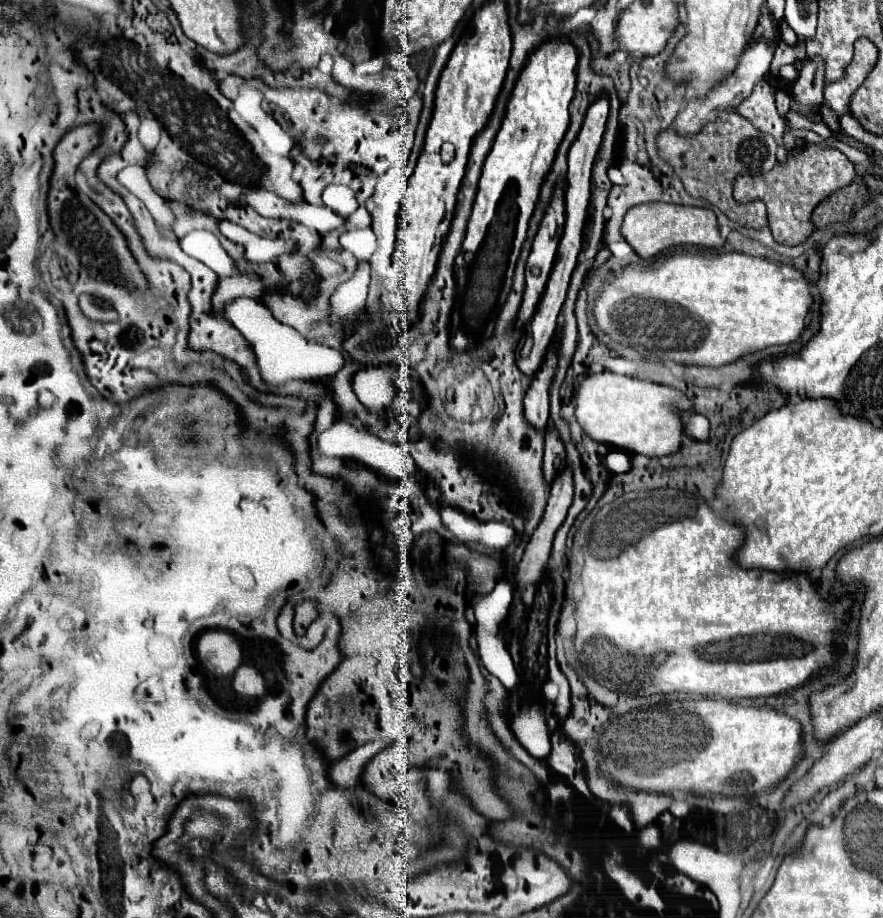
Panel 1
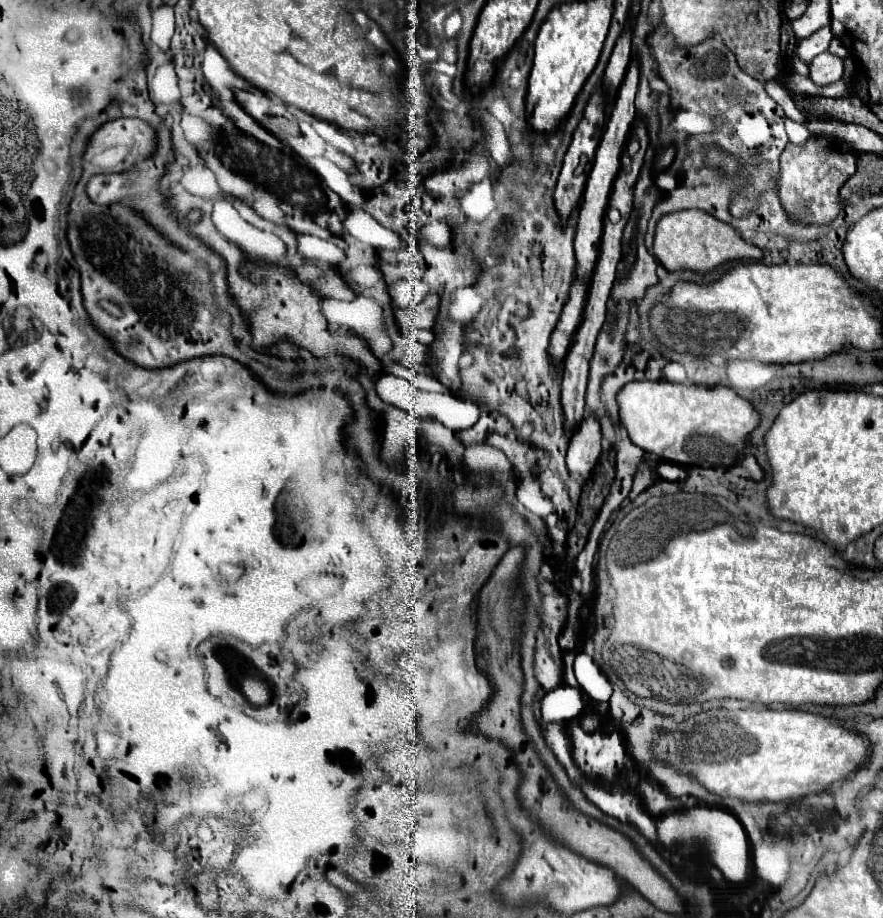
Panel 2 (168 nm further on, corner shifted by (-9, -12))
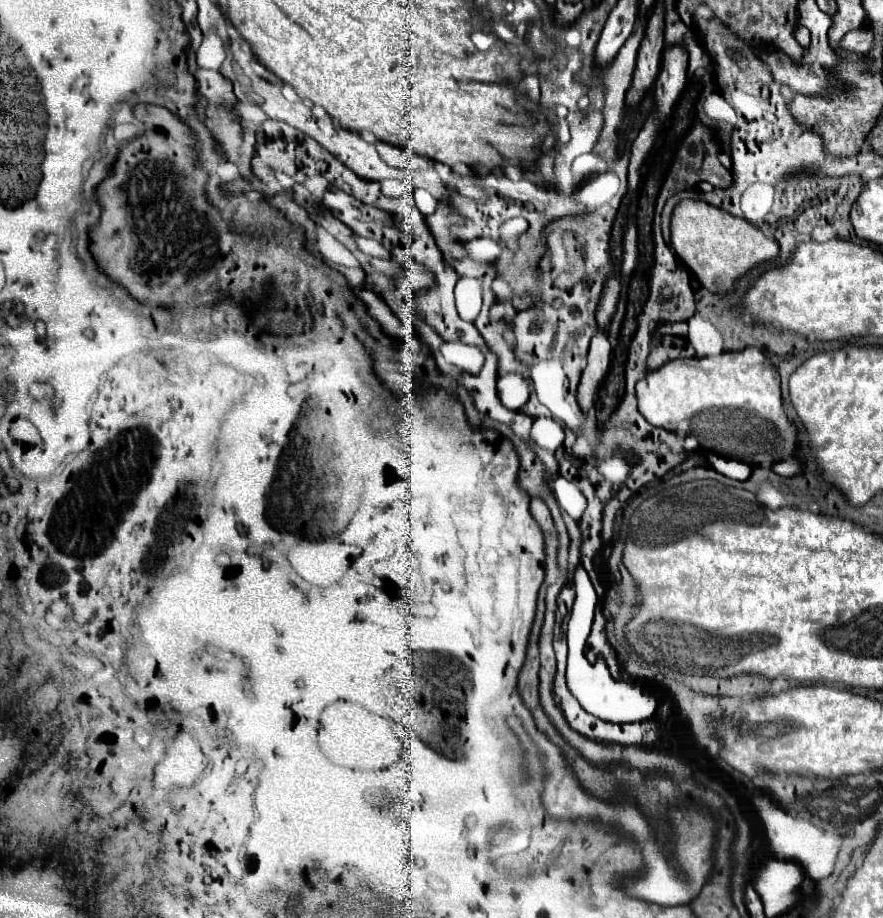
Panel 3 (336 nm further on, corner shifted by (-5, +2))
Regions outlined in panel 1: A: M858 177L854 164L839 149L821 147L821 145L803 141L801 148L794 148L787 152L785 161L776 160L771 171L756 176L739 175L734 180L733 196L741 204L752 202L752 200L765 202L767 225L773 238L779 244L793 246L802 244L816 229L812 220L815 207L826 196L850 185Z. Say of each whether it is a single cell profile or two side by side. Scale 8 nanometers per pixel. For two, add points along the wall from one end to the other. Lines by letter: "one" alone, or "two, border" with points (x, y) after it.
A: one

